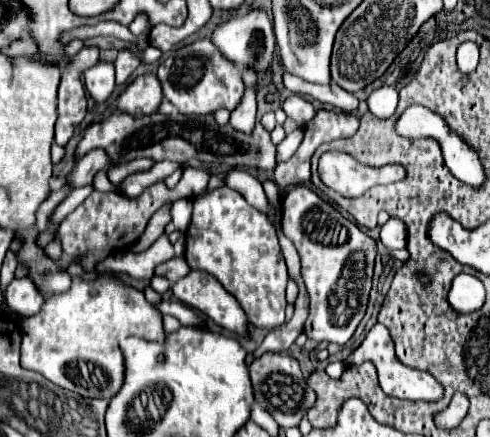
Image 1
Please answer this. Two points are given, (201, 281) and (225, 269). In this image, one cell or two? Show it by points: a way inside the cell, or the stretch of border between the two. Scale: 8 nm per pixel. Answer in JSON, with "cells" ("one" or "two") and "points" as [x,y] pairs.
{"cells":"two","points":[[191,270],[208,272],[234,298],[237,298],[238,304],[246,313],[248,325]]}

